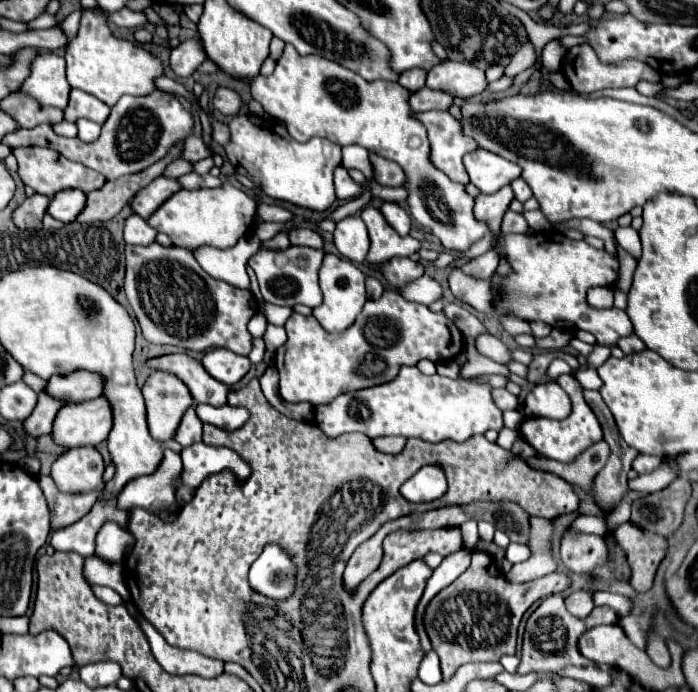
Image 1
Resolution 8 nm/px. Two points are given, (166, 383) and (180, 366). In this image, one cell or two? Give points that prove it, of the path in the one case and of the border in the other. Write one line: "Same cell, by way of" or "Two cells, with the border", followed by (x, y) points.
Two cells, with the border (157, 370), (170, 372), (175, 374), (177, 378), (180, 378), (189, 387), (191, 396), (193, 396), (196, 404)

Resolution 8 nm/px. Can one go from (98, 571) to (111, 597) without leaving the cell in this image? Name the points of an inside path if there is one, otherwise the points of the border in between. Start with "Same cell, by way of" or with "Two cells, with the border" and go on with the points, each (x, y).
Two cells, with the border (91, 587), (103, 586), (112, 588), (113, 590), (115, 590), (115, 592), (118, 592), (123, 597), (124, 601)

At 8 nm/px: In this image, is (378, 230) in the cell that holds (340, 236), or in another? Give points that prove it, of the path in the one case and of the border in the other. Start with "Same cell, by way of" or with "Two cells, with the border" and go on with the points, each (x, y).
Two cells, with the border (359, 214), (360, 219), (363, 219), (363, 222), (367, 227), (368, 235), (370, 238), (370, 250), (367, 254), (366, 260)

